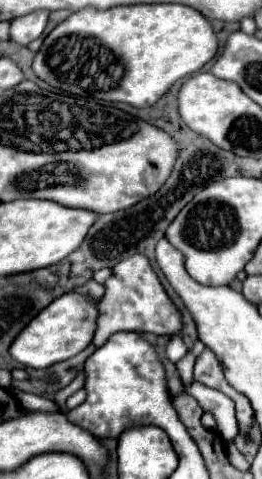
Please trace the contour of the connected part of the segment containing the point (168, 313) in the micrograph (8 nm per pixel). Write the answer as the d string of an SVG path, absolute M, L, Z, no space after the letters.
M135 254L115 264L112 275L104 285L109 285L109 287L106 287L105 296L99 302L99 324L93 338L95 348L101 348L111 334L121 332L121 330L149 332L157 336L173 336L181 332L183 328L181 312L175 308L175 304L167 296L147 256Z

